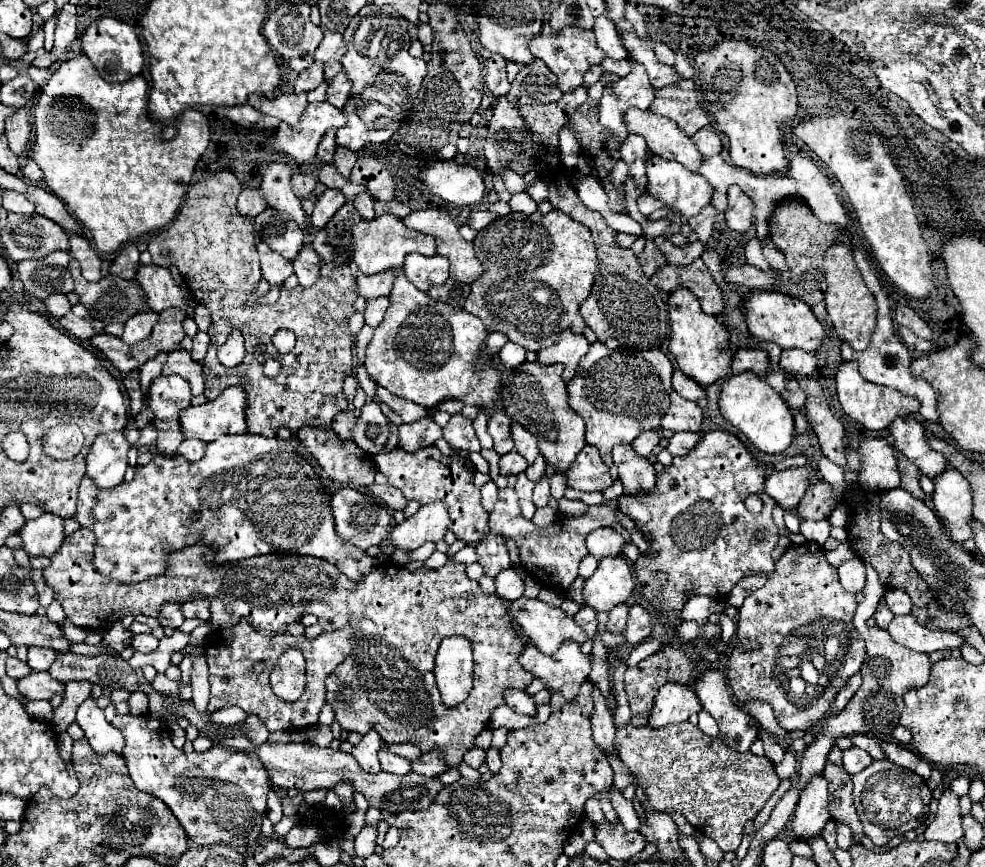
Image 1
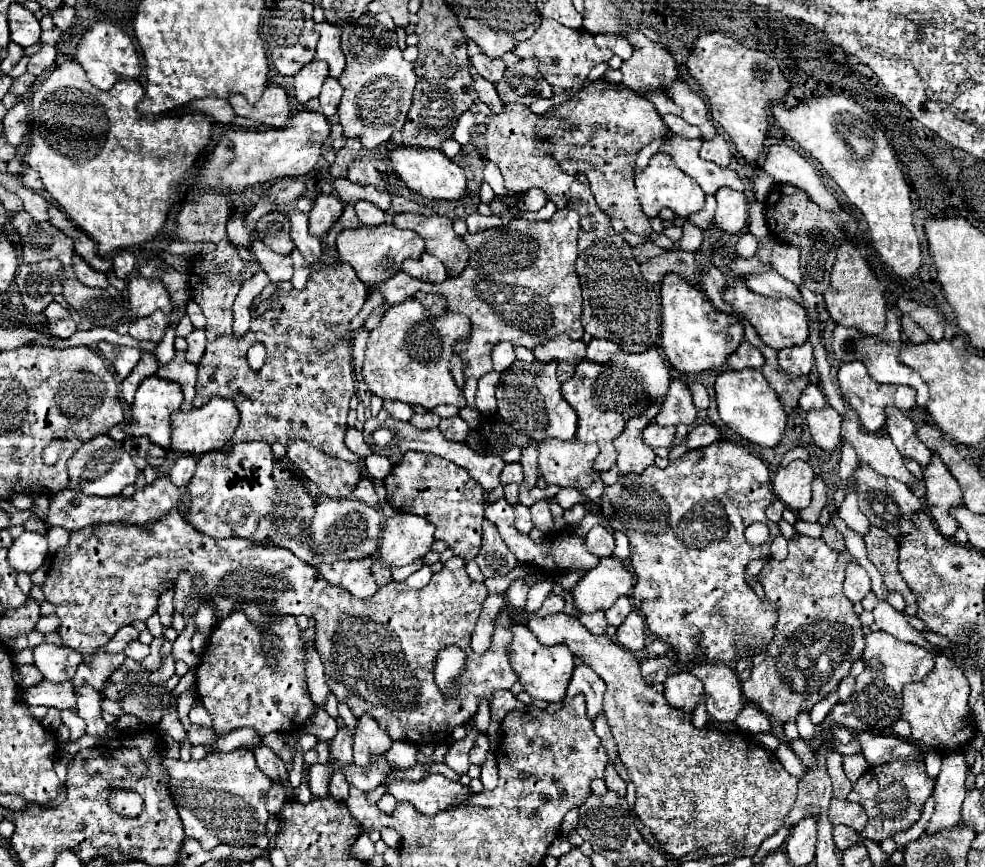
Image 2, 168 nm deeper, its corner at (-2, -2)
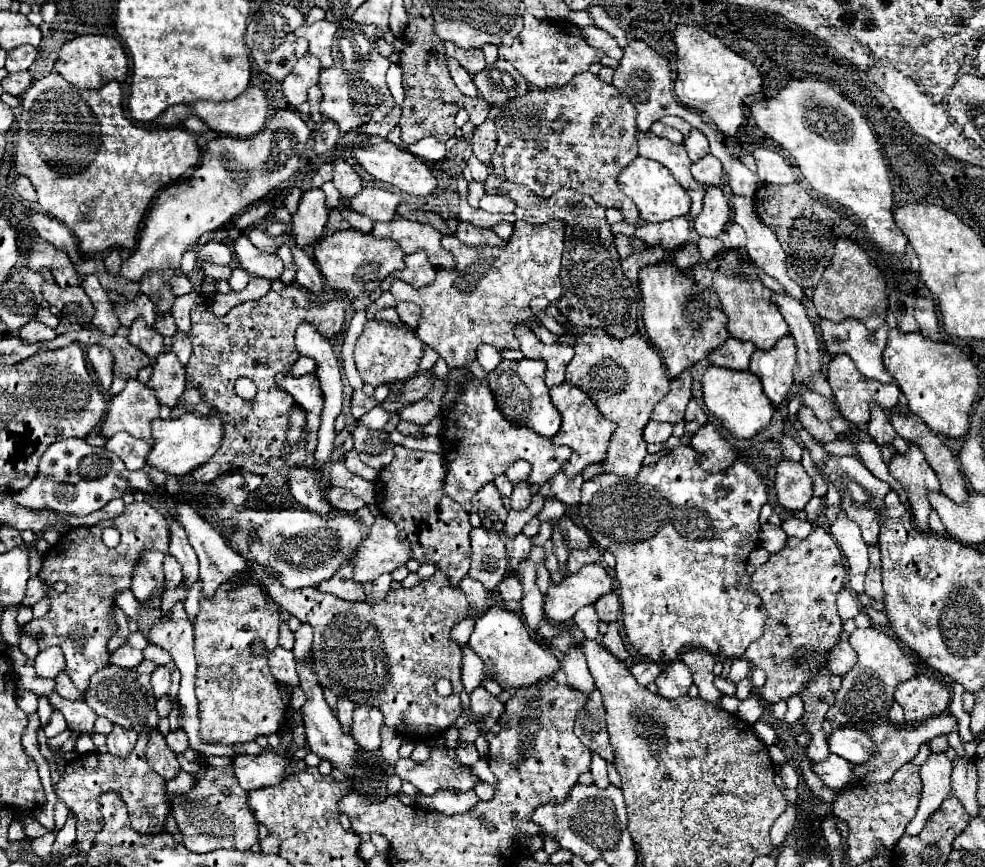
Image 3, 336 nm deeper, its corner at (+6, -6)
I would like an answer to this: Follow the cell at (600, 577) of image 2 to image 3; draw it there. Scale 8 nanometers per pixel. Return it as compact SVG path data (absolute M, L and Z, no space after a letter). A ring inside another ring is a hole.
M587 564L579 572L569 574L559 584L551 584L545 594L545 618L557 624L569 622L583 606L613 590L613 580L599 564Z

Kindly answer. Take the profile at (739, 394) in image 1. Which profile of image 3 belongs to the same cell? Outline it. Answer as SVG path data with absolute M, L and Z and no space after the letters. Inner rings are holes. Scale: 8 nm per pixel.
M711 364L701 378L701 390L703 390L703 402L709 408L709 412L713 412L723 422L723 426L737 438L753 438L773 418L769 398L763 394L759 378L755 378L755 374L751 374L749 370L737 372Z

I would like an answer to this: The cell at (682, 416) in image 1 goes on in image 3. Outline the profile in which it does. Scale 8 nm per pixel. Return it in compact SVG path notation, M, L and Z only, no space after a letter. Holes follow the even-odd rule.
M691 368L671 380L671 390L657 402L651 420L655 422L681 422L687 402L691 400Z

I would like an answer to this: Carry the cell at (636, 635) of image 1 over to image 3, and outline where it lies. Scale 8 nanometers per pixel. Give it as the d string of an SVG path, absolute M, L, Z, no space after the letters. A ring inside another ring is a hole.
M611 622L611 624L609 624L609 630L607 630L605 636L603 636L603 646L605 646L615 658L619 658L621 662L627 660L627 656L629 656L629 652L625 650L625 644L623 644L623 638L621 638L619 624L617 624L617 622Z

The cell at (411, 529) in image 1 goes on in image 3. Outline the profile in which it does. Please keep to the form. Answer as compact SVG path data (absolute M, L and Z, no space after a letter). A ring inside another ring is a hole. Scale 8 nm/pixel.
M377 516L373 528L355 550L353 578L355 582L373 582L383 572L393 572L411 558L411 548L407 540L399 540L397 528L389 518Z

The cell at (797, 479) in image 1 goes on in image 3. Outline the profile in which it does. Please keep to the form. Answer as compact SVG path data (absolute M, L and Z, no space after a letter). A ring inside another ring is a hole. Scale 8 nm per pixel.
M781 460L777 464L775 492L783 508L799 512L813 498L813 480L801 466L801 462Z

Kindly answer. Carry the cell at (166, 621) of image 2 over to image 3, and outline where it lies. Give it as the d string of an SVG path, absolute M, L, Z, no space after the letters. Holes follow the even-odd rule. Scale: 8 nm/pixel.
M147 550L135 566L135 574L131 576L131 592L139 602L147 602L151 592L165 582L163 576L163 552Z

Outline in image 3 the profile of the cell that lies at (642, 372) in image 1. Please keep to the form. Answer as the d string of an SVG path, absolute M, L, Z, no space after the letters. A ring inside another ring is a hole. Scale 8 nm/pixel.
M559 384L551 388L551 400L553 406L559 410L561 414L561 430L551 438L553 444L565 444L573 450L571 458L567 460L567 464L563 464L563 474L567 474L567 478L573 478L577 474L581 474L581 470L587 464L593 462L603 462L607 456L607 448L609 446L609 438L613 432L613 424L611 420L607 420L595 406L595 402L579 388L571 386L571 384Z

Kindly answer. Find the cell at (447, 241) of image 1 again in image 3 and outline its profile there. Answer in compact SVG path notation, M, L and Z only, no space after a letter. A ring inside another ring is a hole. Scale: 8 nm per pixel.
M395 218L389 222L377 222L371 232L375 238L389 238L399 242L405 254L413 254L417 250L425 250L429 254L429 262L435 268L453 268L453 256L441 246L441 232L431 224L419 224L405 218Z

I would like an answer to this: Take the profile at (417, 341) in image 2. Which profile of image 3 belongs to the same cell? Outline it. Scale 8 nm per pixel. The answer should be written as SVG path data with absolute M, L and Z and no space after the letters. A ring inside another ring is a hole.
M367 320L357 344L355 344L355 364L361 378L371 386L391 384L395 380L407 378L417 372L419 360L423 356L423 342L415 332L407 332L397 324Z

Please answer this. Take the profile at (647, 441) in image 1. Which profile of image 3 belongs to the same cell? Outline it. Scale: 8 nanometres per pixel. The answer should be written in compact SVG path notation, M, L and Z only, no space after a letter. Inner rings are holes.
M649 422L645 426L645 442L653 444L653 442L665 442L669 436L671 436L671 430L673 430L673 424L669 422Z

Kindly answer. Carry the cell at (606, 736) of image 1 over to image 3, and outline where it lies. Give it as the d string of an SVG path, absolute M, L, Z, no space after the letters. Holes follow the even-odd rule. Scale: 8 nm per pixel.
M571 648L561 660L559 660L561 668L553 674L555 682L561 682L561 684L567 684L567 686L573 686L585 694L591 694L591 690L595 688L595 682L593 682L593 676L587 668L587 660L585 660L585 654L575 648Z

